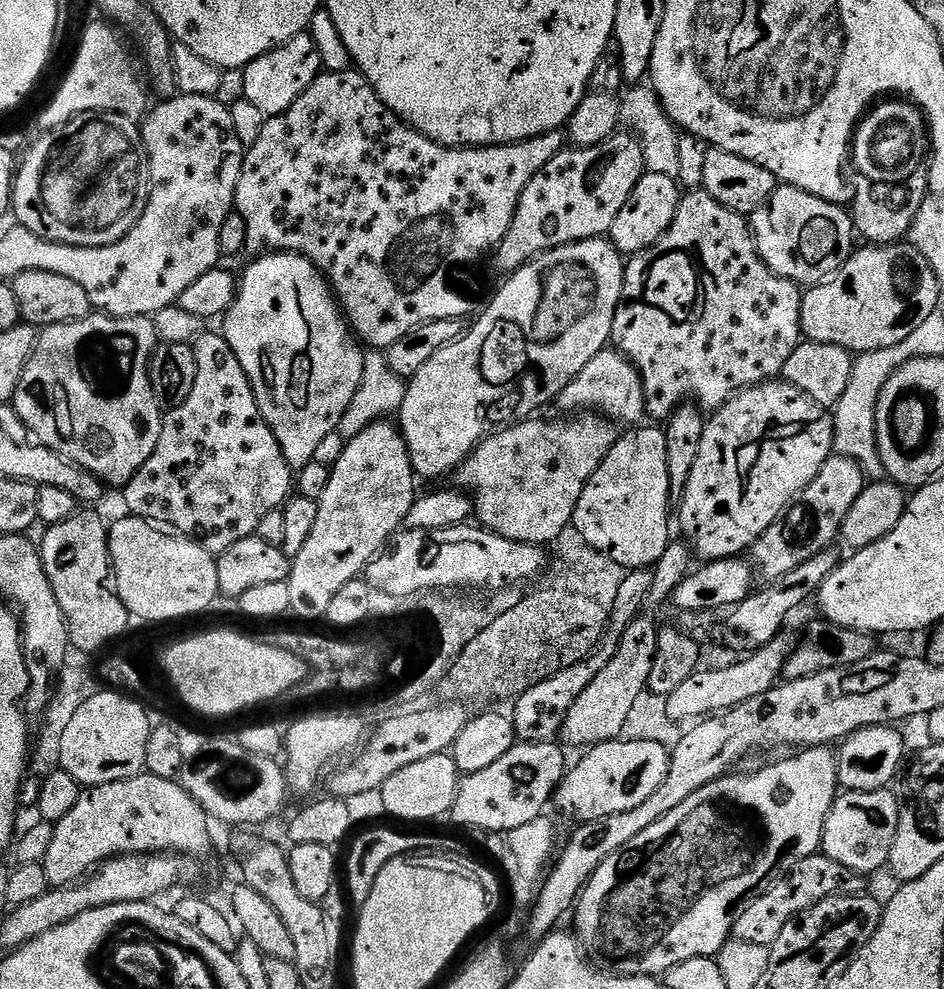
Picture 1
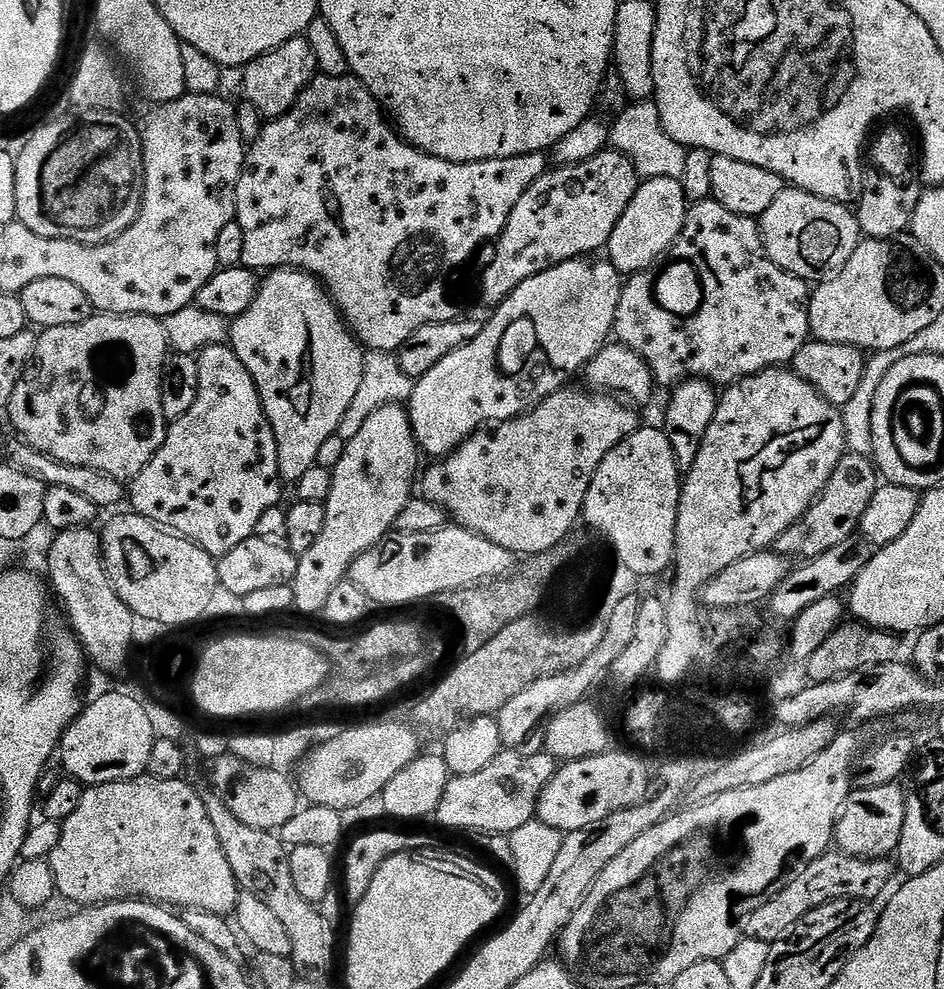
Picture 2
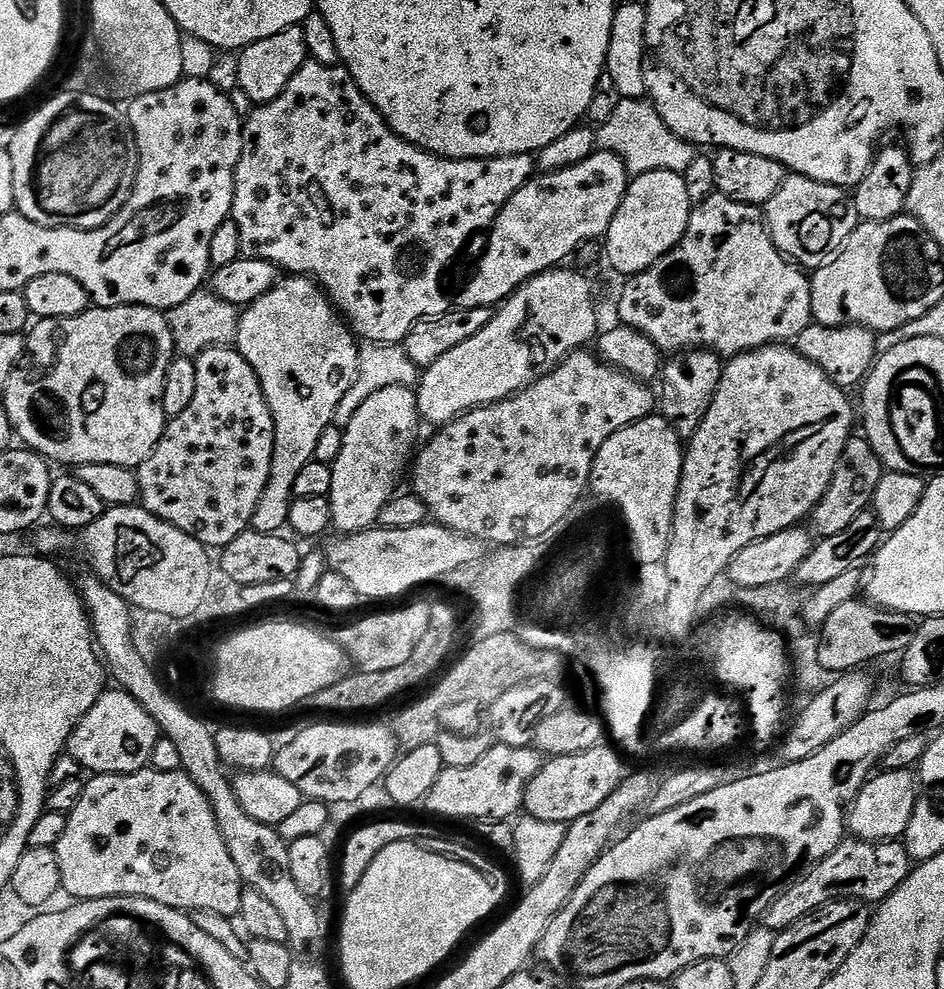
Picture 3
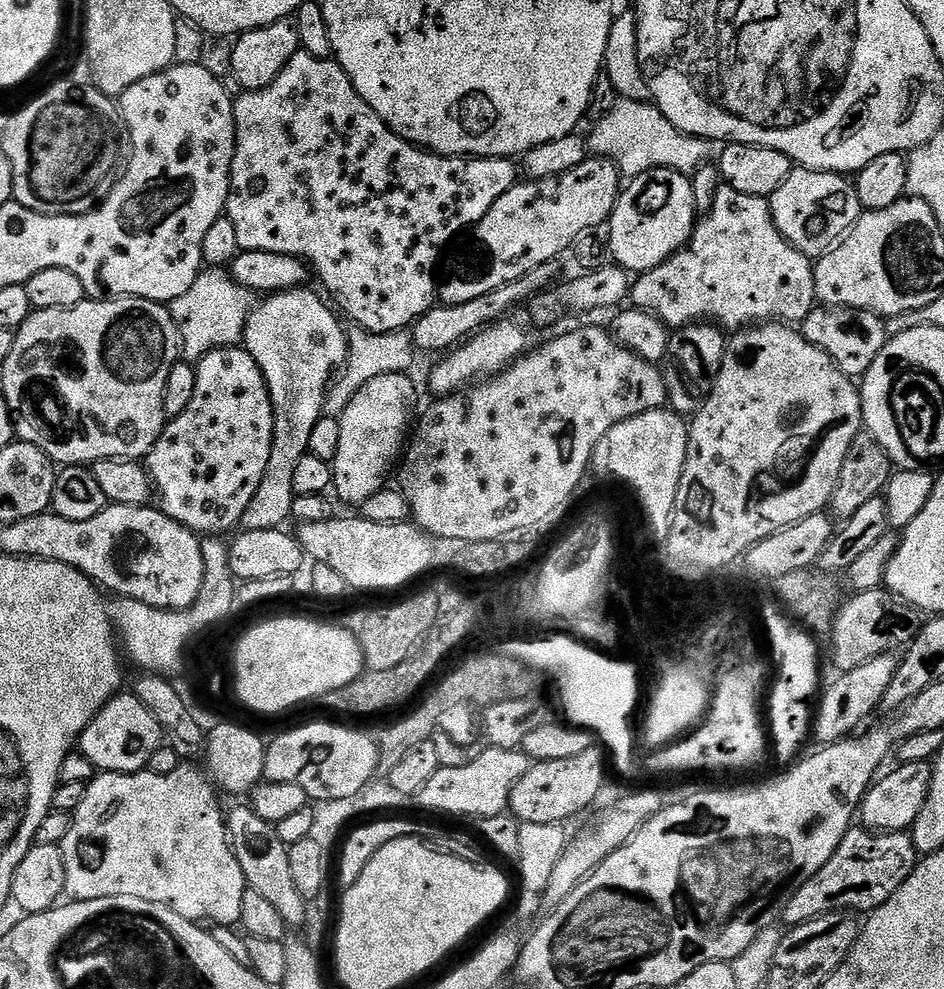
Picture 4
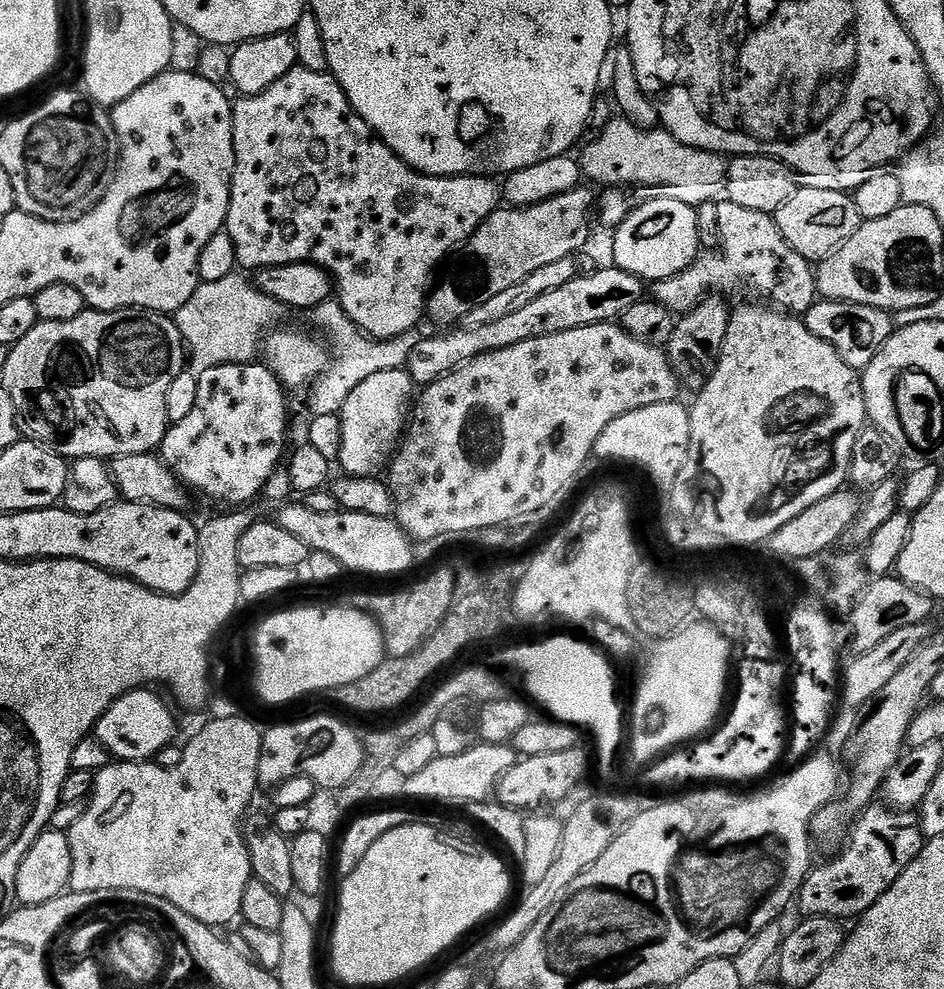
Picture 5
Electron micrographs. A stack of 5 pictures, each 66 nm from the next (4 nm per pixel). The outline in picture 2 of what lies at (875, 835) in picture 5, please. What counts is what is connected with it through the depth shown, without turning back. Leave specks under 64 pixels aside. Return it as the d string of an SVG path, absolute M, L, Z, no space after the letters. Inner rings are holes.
M839 850L825 852L814 862L803 865L799 869L801 872L797 871L782 891L766 902L766 906L758 906L758 910L750 914L744 923L745 937L757 945L771 946L779 940L785 940L792 933L792 927L805 914L821 908L829 900L875 901L875 896L888 884L886 865L884 860L860 860L857 856L847 856Z

